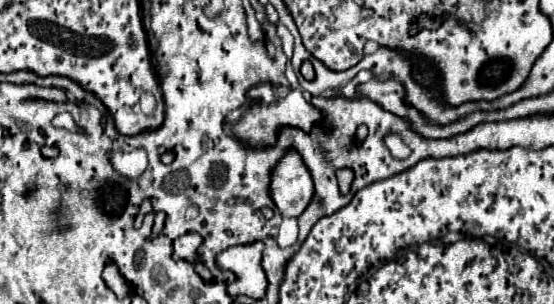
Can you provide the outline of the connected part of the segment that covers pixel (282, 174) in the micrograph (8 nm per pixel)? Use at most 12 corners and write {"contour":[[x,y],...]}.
{"contour":[[296,149],[270,171],[282,217],[300,217],[314,183]]}

